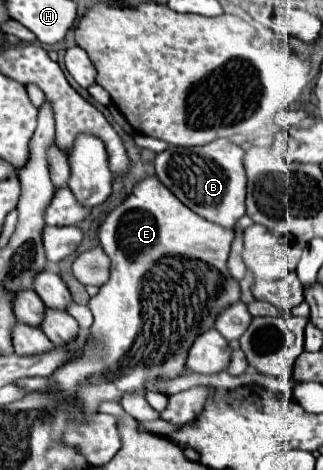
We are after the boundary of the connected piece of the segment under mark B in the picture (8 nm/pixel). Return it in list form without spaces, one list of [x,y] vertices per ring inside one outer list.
[[[219,138],[195,148],[169,146],[157,154],[155,172],[157,178],[195,214],[227,230],[235,230],[237,220],[245,214],[247,178],[243,170],[243,154],[243,148],[229,142],[227,138]]]

